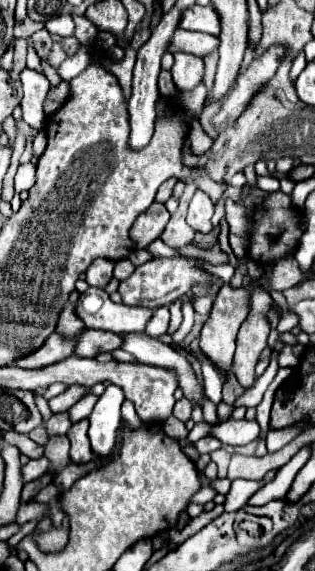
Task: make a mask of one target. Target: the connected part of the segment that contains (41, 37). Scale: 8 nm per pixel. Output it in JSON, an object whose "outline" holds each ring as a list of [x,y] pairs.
{"outline":[[[40,29],[40,31],[36,31],[36,33],[30,37],[30,43],[34,45],[34,49],[38,51],[40,57],[48,57],[54,41],[52,41],[52,37],[50,37],[50,33],[48,33],[46,29]]]}

